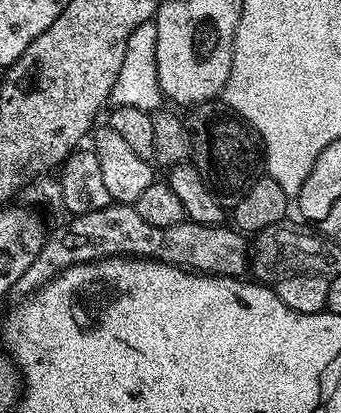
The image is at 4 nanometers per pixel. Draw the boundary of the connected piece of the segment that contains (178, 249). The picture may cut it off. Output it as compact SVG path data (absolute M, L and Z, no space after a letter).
M113 204L98 212L77 214L71 221L65 230L56 230L53 234L51 231L45 237L42 252L38 252L34 264L30 264L30 268L26 268L26 272L20 277L21 287L29 285L28 287L38 288L67 266L115 256L154 258L204 274L229 276L243 275L243 270L248 270L250 266L249 239L228 224L207 226L201 222L185 220L170 228L154 228L154 224L146 224L146 220L138 216L135 205L132 204Z

